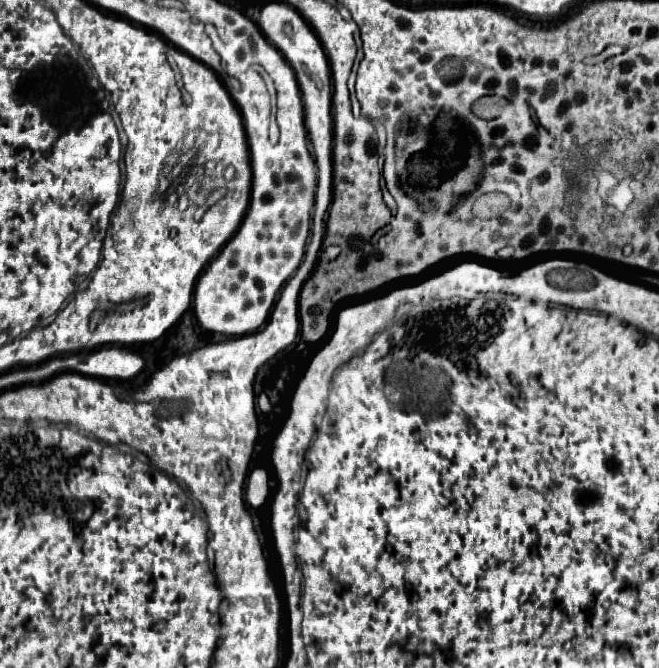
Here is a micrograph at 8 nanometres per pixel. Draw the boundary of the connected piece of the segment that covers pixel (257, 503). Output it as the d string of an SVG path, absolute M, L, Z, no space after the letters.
M253 469L249 479L247 479L247 489L245 489L245 499L247 503L257 509L265 503L269 495L269 485L267 485L267 471L265 469Z

